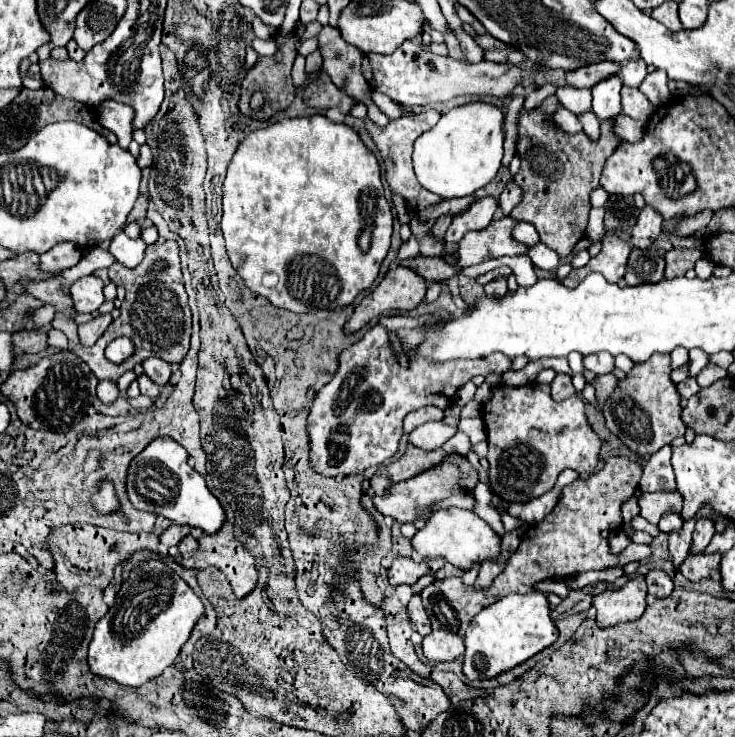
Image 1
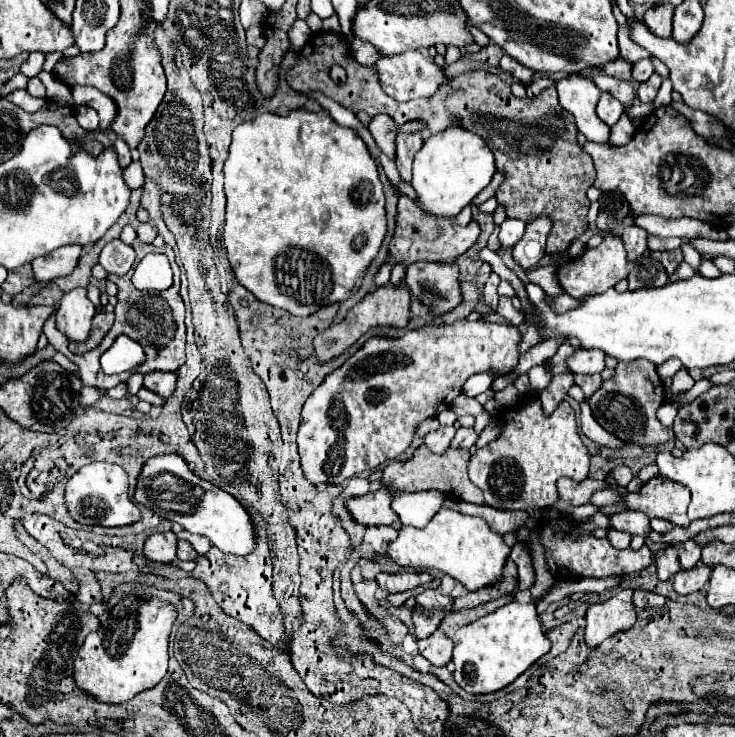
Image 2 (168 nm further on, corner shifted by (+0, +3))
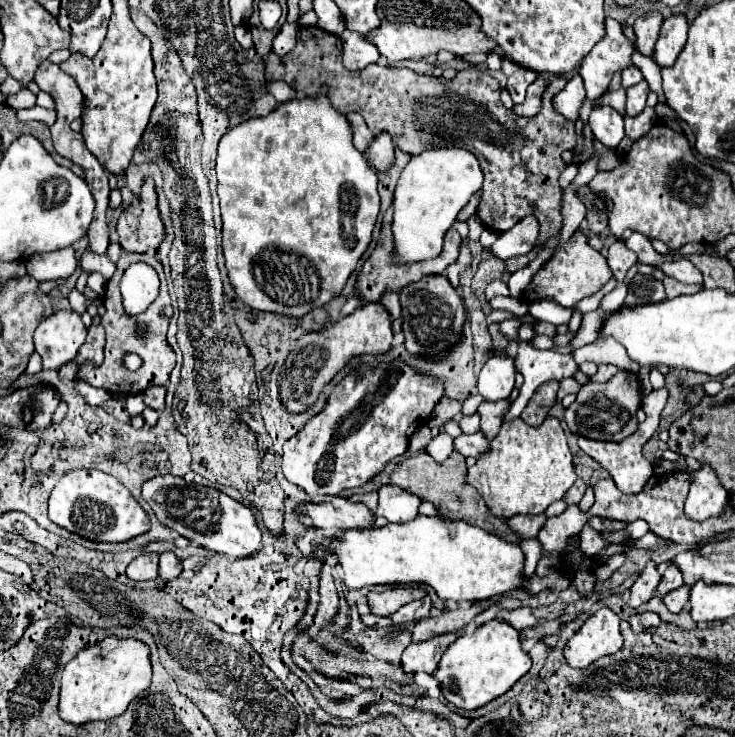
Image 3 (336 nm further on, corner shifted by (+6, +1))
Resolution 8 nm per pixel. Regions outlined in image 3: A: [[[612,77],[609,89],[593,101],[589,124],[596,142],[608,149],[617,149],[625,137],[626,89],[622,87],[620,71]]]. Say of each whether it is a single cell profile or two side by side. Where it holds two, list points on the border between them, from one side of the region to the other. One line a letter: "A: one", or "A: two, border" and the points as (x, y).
A: two, border (594, 106), (608, 105), (623, 116)

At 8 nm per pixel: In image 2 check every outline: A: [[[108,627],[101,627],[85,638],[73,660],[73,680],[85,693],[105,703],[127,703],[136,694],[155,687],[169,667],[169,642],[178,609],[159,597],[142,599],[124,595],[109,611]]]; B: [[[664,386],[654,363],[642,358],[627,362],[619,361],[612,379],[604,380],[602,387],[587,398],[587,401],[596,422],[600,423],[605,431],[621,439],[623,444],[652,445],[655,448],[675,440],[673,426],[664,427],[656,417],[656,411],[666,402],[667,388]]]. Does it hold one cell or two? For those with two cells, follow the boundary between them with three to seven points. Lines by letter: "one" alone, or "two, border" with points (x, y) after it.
A: one
B: one

